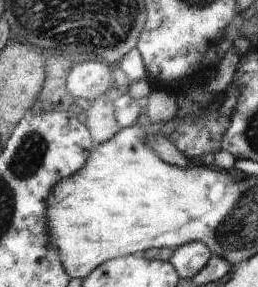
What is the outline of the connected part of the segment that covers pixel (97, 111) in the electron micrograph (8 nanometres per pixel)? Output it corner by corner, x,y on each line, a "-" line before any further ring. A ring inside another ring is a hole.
100,96
95,99
87,109
86,115
85,121
95,143
109,141
120,130
114,115
113,101
107,97

